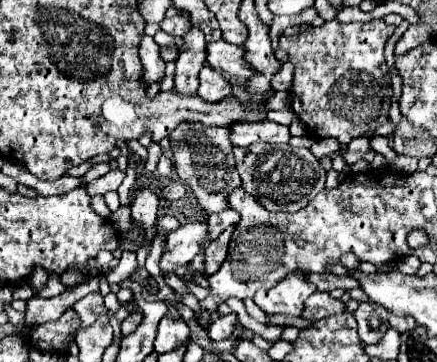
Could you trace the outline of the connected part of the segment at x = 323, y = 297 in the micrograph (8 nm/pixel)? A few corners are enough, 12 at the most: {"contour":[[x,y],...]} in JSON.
{"contour":[[317,291],[301,317],[317,321],[331,313],[343,313],[345,303]]}

